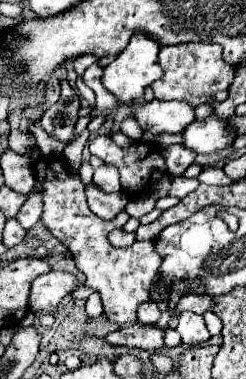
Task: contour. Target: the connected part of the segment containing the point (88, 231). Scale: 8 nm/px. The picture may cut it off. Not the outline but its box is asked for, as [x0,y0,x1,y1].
[31,155,161,325]

